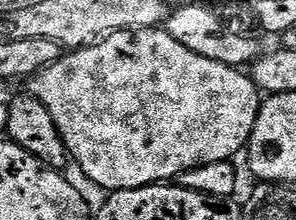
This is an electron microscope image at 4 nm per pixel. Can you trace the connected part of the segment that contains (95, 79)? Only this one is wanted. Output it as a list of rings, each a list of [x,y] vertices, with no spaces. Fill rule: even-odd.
[[[164,27],[148,28],[147,30],[127,30],[126,32],[112,32],[110,36],[89,45],[88,48],[78,48],[62,55],[59,62],[39,70],[28,81],[28,91],[37,97],[43,106],[47,106],[47,114],[55,122],[59,134],[65,143],[65,149],[69,151],[72,163],[81,167],[81,172],[93,184],[105,188],[106,193],[119,190],[131,190],[132,188],[145,188],[148,184],[173,182],[180,177],[182,172],[207,166],[211,162],[223,162],[233,160],[236,152],[248,145],[251,134],[255,130],[255,118],[259,114],[263,103],[263,93],[253,81],[252,75],[246,74],[241,68],[232,68],[223,62],[215,62],[211,58],[203,58],[203,54],[195,54],[195,50],[187,50],[183,42],[175,42],[171,34]]]

